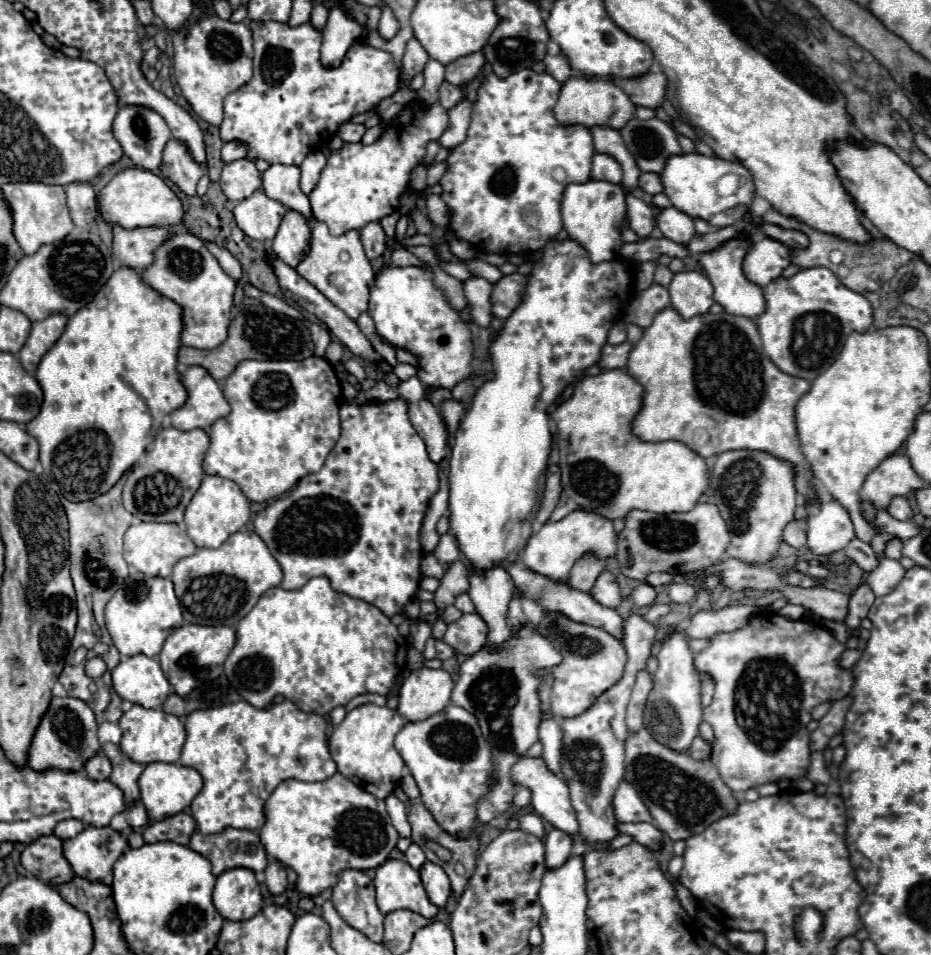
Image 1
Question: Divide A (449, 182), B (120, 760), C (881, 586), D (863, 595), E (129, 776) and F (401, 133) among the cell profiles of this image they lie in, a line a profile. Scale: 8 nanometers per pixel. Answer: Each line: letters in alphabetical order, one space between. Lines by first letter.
A
B E
C
D
F

